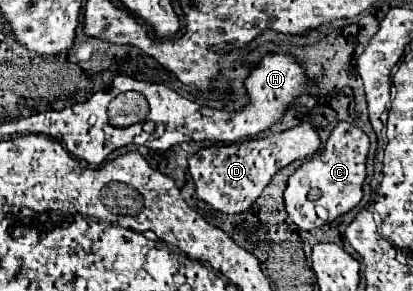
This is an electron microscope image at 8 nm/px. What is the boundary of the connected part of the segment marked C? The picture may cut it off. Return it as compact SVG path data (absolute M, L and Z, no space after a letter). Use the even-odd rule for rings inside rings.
M338 122L338 126L332 130L324 152L318 156L306 160L290 178L288 188L284 190L284 204L290 216L290 222L294 222L300 230L314 230L322 224L332 222L344 212L350 212L358 202L362 200L362 182L366 176L366 154L368 154L370 140L368 136L348 124ZM310 188L320 188L322 196L316 202L308 200Z

